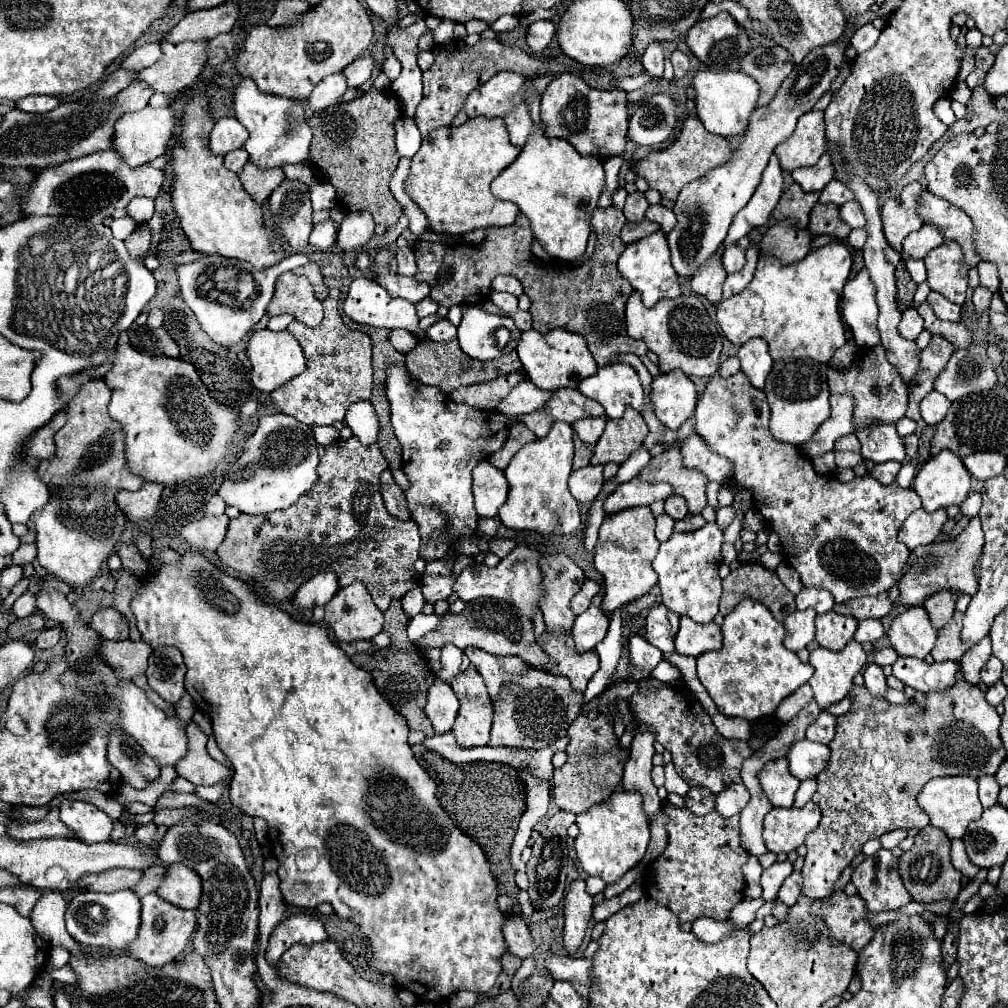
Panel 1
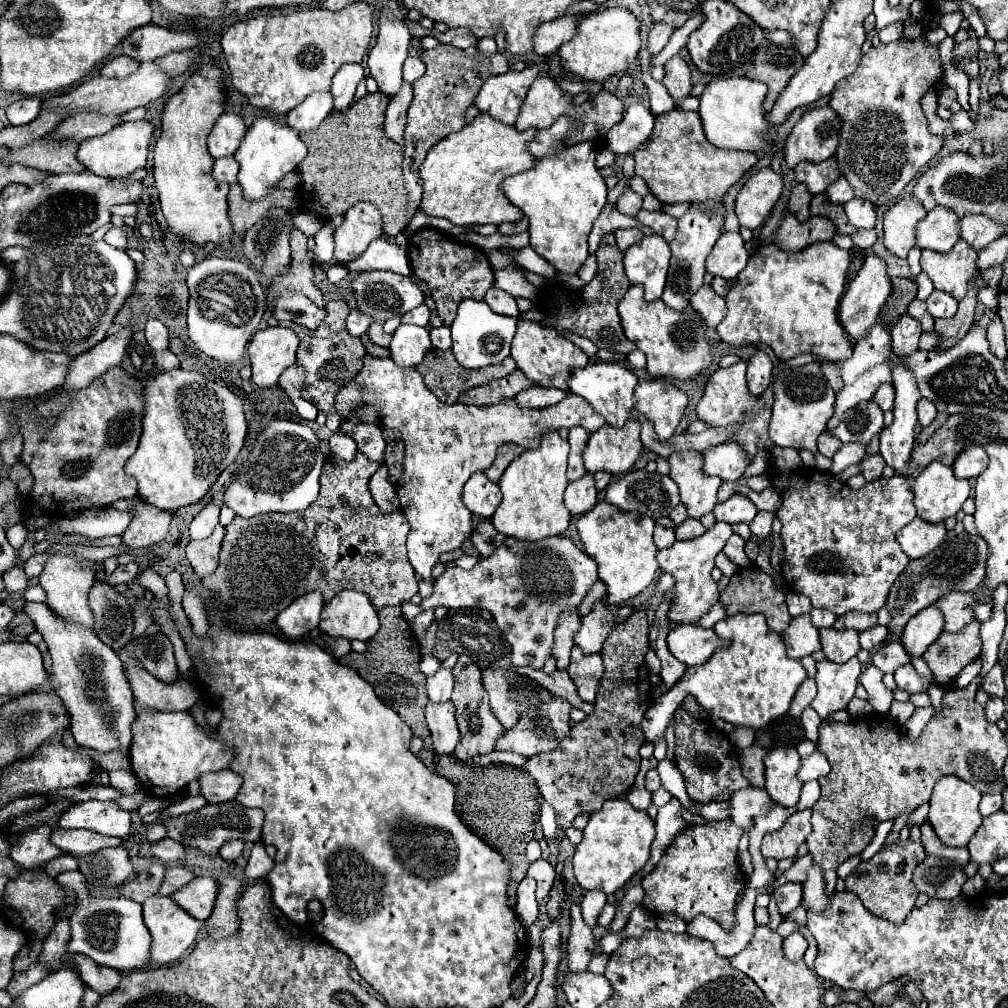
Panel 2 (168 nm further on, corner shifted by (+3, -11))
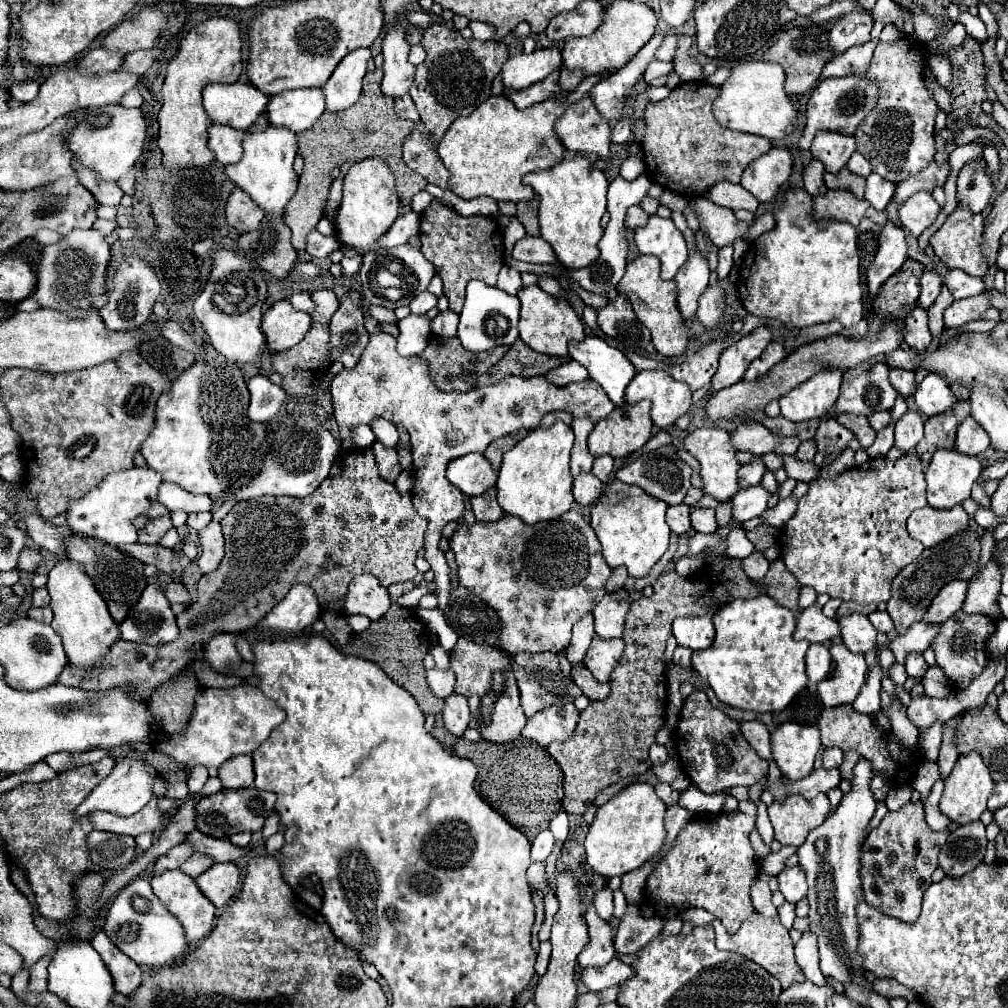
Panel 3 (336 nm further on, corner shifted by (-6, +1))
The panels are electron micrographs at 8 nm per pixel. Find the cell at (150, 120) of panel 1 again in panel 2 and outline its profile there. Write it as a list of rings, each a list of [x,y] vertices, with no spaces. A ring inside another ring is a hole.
[[[146,120],[122,122],[116,128],[112,128],[112,132],[106,132],[106,134],[100,134],[100,136],[84,140],[78,146],[76,158],[80,160],[80,164],[84,164],[96,176],[124,178],[124,176],[130,176],[136,168],[144,168],[146,166],[148,144],[150,144],[150,136],[152,134],[154,134],[154,126],[150,122],[146,122]]]

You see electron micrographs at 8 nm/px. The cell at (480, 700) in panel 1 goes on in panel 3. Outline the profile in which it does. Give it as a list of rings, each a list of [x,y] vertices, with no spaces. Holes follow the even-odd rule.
[[[459,638],[449,654],[451,654],[451,668],[457,676],[455,692],[463,694],[469,700],[471,708],[469,728],[475,728],[489,742],[503,744],[517,740],[527,718],[519,704],[519,692],[511,670],[509,654],[501,650],[489,650],[487,646],[477,646],[467,638]]]

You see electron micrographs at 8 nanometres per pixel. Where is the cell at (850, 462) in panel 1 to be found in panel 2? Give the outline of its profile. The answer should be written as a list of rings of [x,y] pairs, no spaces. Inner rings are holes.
[[[844,444],[832,458],[832,472],[840,472],[850,464],[860,464],[866,454],[866,444]]]

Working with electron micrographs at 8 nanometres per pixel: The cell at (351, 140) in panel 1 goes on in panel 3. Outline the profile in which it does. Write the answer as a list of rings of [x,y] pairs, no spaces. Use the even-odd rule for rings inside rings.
[[[383,70],[367,72],[363,78],[363,94],[357,104],[343,112],[325,112],[317,124],[305,132],[299,132],[299,154],[305,158],[303,174],[299,176],[299,188],[295,192],[295,198],[285,208],[285,224],[293,232],[293,246],[295,250],[303,250],[307,246],[307,234],[316,228],[321,214],[325,212],[325,204],[329,200],[329,188],[331,188],[331,172],[343,164],[355,164],[367,158],[381,158],[387,162],[389,170],[395,176],[399,202],[403,206],[409,206],[413,196],[427,188],[427,180],[405,166],[401,154],[403,154],[403,142],[413,130],[413,122],[401,120],[393,112],[393,98],[383,96],[381,92],[381,80]]]

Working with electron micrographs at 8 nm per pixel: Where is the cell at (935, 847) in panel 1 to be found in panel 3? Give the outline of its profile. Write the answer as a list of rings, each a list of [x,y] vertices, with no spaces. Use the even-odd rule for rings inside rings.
[[[981,822],[959,826],[947,838],[939,854],[939,868],[949,878],[959,878],[975,870],[985,856],[985,826]]]

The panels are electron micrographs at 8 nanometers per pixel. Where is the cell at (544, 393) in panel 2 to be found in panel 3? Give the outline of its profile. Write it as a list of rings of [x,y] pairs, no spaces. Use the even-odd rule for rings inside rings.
[[[569,360],[567,364],[551,370],[545,374],[545,378],[553,384],[553,386],[567,386],[571,382],[581,382],[585,378],[589,378],[589,374],[585,372],[585,368],[581,368],[581,364],[577,364],[575,360]]]

